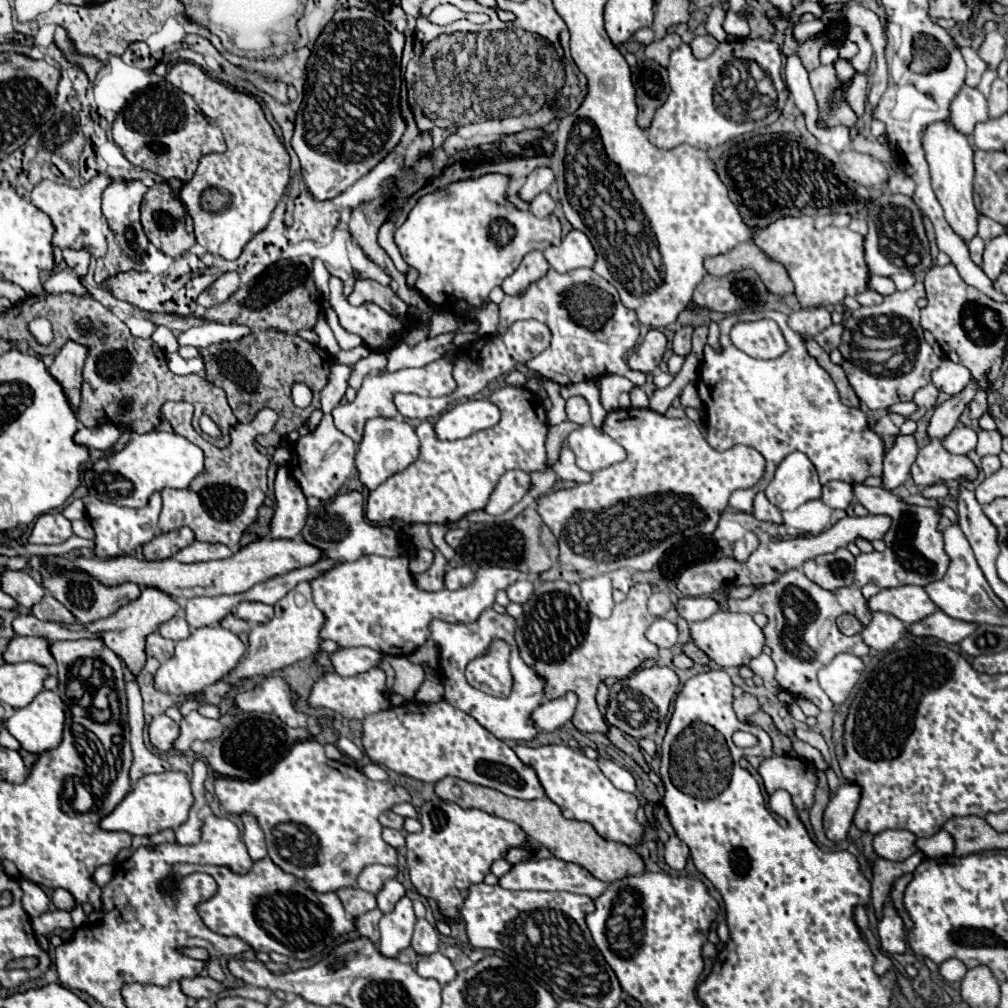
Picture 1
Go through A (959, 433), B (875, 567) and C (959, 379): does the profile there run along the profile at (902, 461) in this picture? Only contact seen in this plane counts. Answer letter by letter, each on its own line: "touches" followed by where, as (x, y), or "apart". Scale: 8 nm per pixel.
A: apart
B: touches (887, 489)
C: apart

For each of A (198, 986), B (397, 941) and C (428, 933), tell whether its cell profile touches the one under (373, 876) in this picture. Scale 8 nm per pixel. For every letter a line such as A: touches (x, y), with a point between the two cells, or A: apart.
A: apart
B: apart
C: apart

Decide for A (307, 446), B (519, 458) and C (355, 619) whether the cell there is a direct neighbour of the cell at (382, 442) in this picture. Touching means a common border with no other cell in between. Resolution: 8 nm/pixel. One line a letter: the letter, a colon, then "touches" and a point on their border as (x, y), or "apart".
A: touches (354, 459)
B: touches (407, 466)
C: apart

